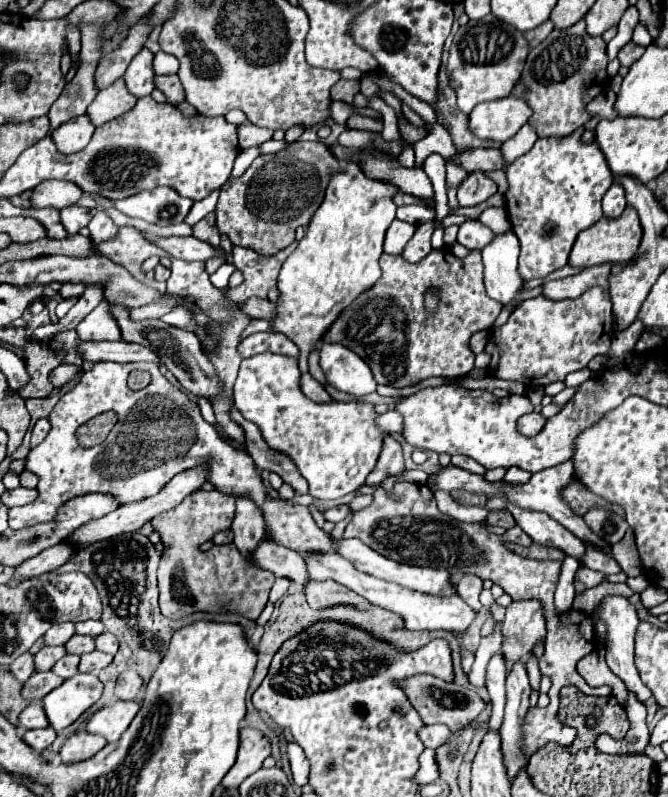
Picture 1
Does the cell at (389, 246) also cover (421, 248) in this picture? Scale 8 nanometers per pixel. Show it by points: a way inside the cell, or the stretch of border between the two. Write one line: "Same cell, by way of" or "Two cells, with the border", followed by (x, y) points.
Two cells, with the border (400, 255), (400, 253), (403, 253), (406, 243), (408, 243), (408, 241), (414, 236), (416, 226)

